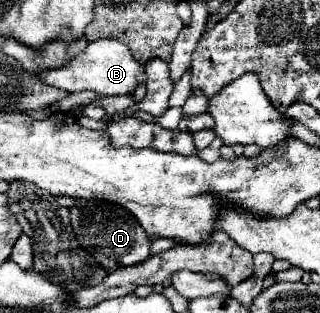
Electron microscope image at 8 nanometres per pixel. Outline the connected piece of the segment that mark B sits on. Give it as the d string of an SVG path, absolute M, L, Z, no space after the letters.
M97 39L87 45L87 51L83 51L79 57L73 57L67 65L63 65L63 69L45 69L41 81L45 81L51 87L65 89L69 93L89 89L105 97L129 95L135 91L139 83L145 83L145 69L133 59L131 49L125 43L117 39Z

